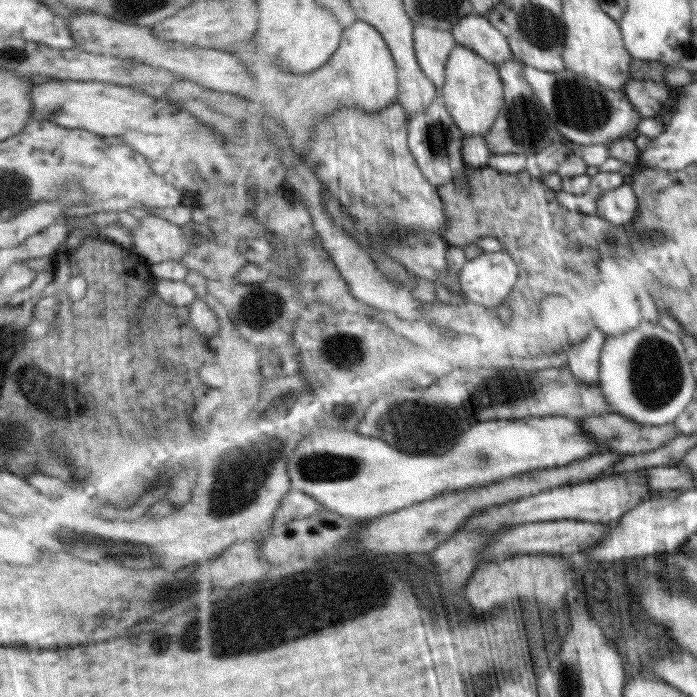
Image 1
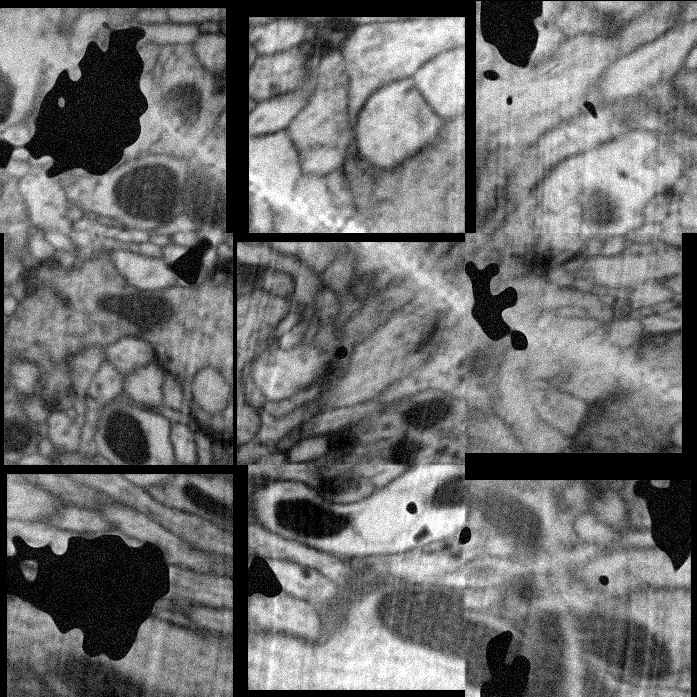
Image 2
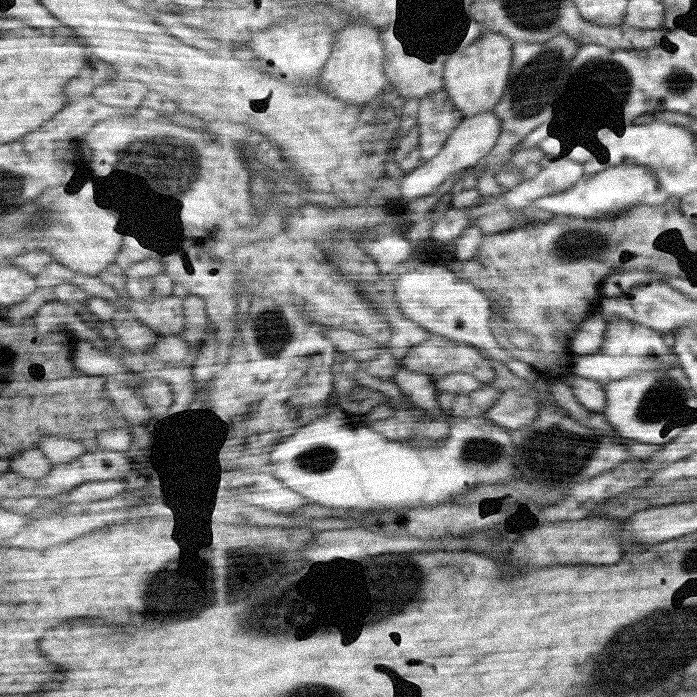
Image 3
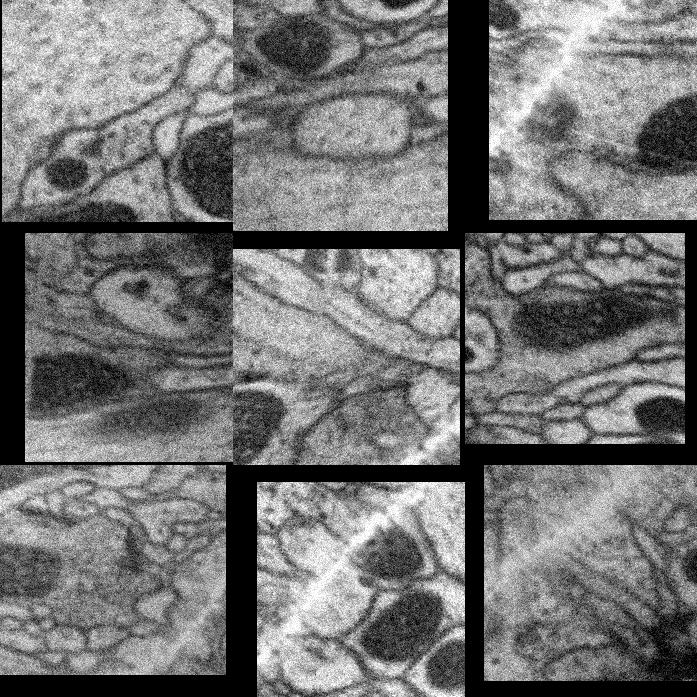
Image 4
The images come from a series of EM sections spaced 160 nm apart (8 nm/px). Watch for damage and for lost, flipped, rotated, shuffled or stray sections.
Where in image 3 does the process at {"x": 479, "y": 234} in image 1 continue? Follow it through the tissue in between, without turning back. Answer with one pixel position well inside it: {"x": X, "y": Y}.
{"x": 548, "y": 274}

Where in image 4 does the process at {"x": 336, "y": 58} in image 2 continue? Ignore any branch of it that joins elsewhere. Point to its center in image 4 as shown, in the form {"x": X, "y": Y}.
{"x": 265, "y": 555}

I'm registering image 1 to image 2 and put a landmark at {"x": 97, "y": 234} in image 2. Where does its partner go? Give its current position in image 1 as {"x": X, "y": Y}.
{"x": 651, "y": 164}

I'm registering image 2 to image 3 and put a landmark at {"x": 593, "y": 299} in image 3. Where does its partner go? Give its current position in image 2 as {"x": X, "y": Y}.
{"x": 167, "y": 364}

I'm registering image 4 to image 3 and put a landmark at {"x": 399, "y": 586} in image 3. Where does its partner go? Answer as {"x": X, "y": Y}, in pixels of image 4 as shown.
{"x": 187, "y": 414}

